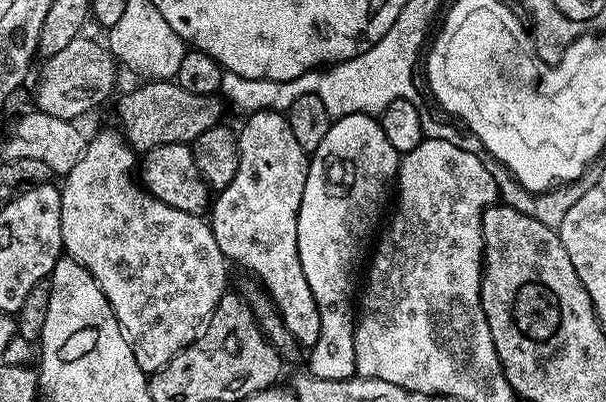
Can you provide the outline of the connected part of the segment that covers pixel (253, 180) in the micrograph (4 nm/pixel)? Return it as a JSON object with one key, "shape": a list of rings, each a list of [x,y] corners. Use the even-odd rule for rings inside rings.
{"shape":[[[253,112],[247,117],[244,129],[239,129],[240,161],[238,174],[230,186],[219,189],[217,198],[210,208],[212,233],[218,242],[218,250],[233,265],[253,268],[256,276],[265,284],[267,295],[284,321],[288,335],[294,341],[312,349],[318,342],[318,310],[310,286],[306,286],[306,274],[302,274],[302,262],[298,258],[298,210],[302,206],[302,190],[306,190],[309,153],[298,146],[294,134],[290,131],[290,122],[283,112]]]}

